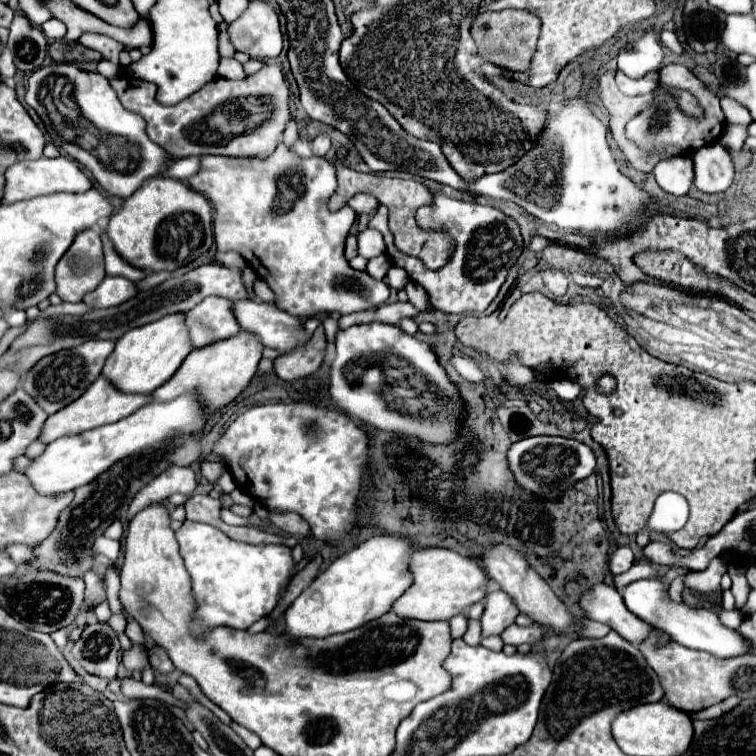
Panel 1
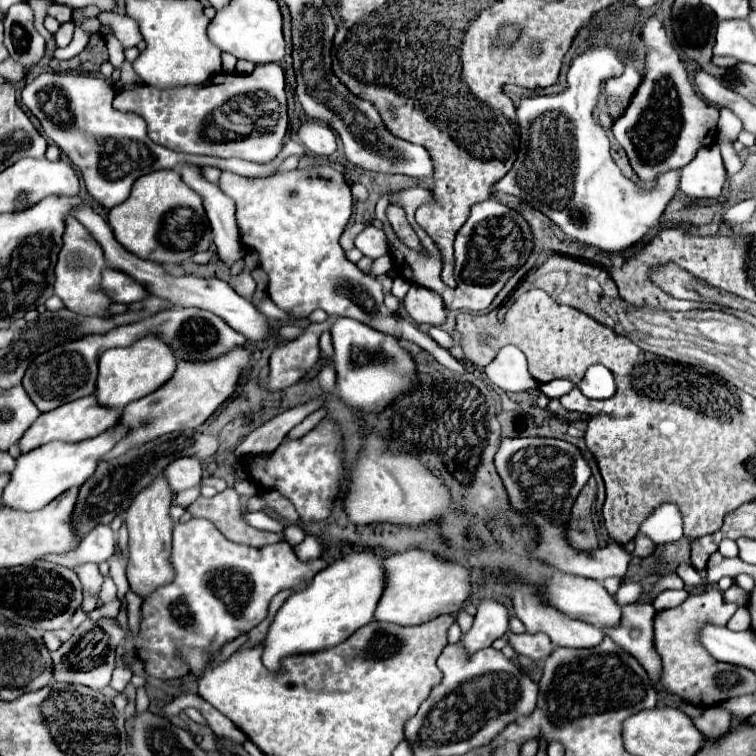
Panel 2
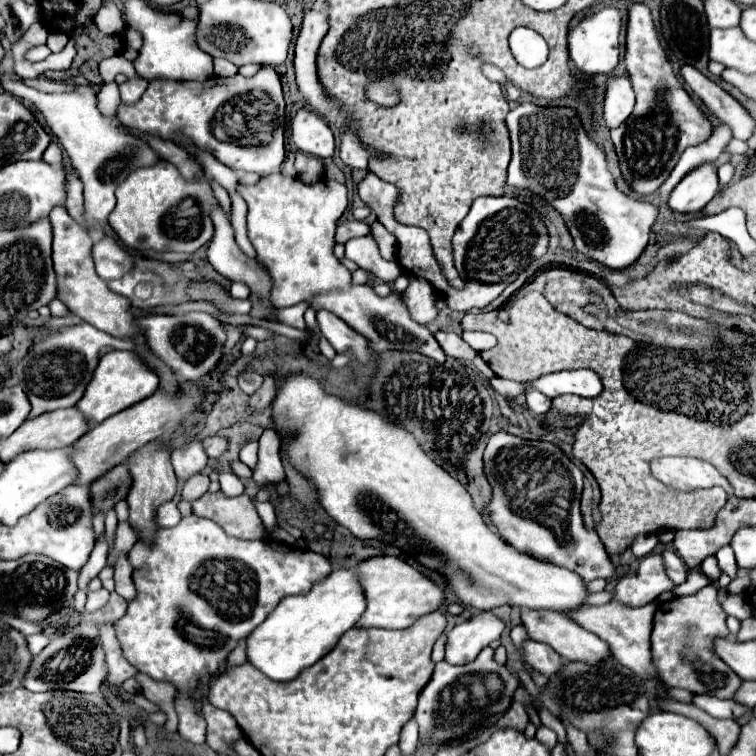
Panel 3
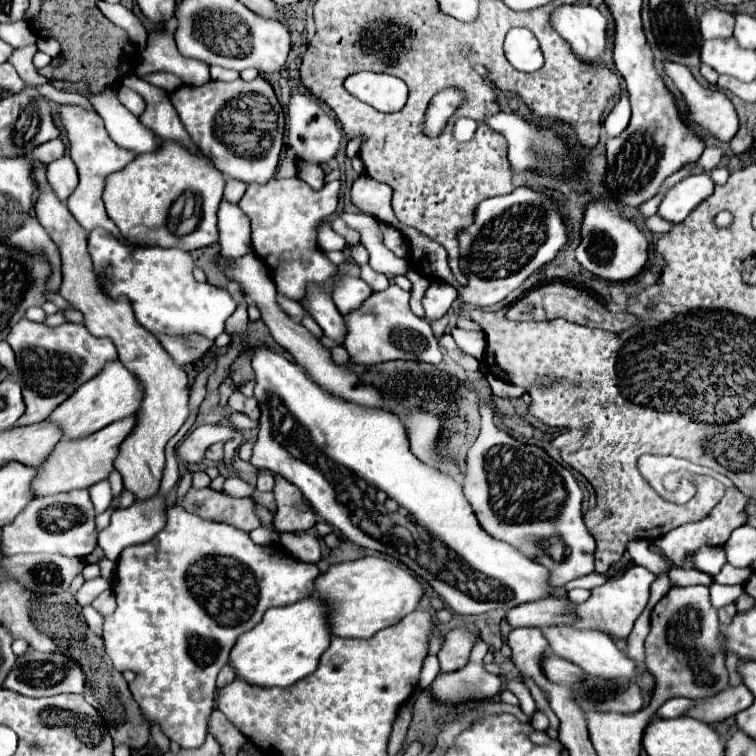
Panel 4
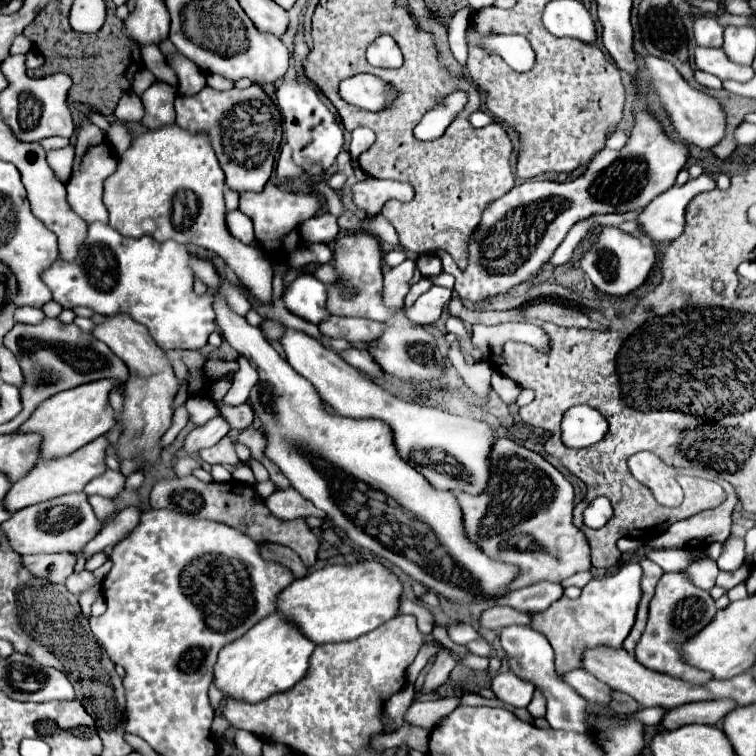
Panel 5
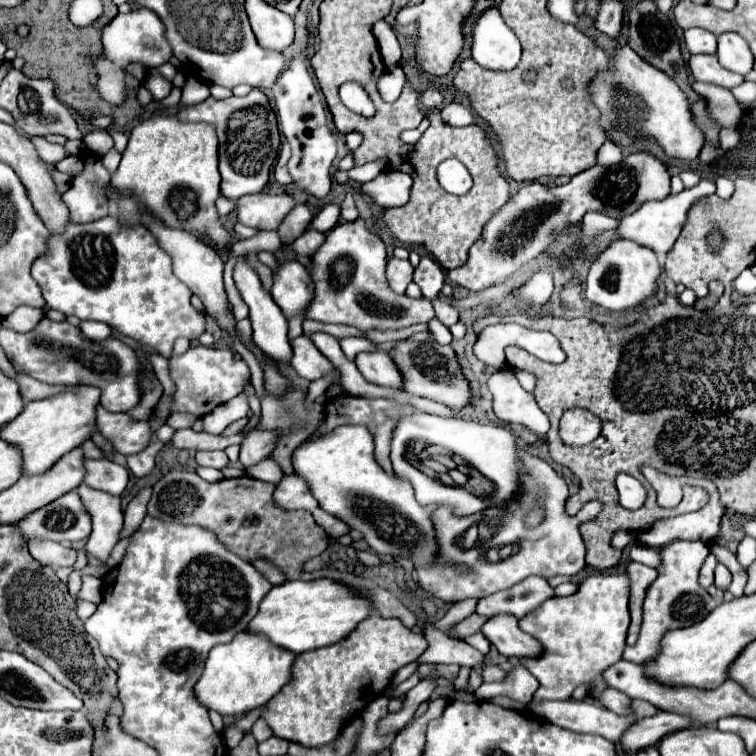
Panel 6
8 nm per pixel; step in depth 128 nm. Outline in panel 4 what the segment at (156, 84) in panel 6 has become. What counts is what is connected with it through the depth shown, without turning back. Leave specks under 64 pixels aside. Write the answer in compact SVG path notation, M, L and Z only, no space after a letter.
M128 76L128 80L124 80L124 86L136 90L144 102L146 102L146 110L144 114L140 116L140 122L152 130L158 138L164 138L164 140L176 140L188 148L194 148L198 150L188 132L184 132L184 126L178 118L178 112L174 110L172 102L170 102L170 96L166 90L158 88L158 86L152 86L150 82L146 80L140 80L136 76Z

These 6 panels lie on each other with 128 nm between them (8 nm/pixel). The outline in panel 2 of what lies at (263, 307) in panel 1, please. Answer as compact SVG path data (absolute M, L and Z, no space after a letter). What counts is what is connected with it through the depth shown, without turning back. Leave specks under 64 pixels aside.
M80 204L72 210L72 216L98 240L98 244L104 250L106 262L122 272L128 272L134 280L138 280L140 284L144 284L144 288L158 296L164 298L168 302L172 302L174 306L194 306L194 308L202 308L208 310L216 316L220 316L222 320L226 320L228 326L232 326L234 330L238 330L240 334L244 334L248 340L264 340L270 336L270 328L268 328L268 320L264 314L260 314L254 304L242 296L238 296L232 286L224 280L218 278L198 278L198 276L172 276L166 270L162 270L162 264L152 264L150 260L140 260L138 256L132 256L132 252L126 252L124 248L120 248L120 244L116 242L116 238L112 236L110 226L86 204Z

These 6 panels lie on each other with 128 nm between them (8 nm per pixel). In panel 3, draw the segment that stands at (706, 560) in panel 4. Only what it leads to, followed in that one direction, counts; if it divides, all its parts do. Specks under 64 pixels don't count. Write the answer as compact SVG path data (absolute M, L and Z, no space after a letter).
M724 546L716 552L716 560L718 560L718 566L724 574L728 574L730 578L734 578L736 574L736 560L734 560L734 552L730 546Z

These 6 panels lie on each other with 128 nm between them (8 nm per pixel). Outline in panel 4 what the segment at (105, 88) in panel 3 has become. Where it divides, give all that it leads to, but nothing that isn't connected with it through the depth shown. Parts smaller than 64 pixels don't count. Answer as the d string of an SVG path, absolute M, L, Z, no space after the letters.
M112 88L112 92L86 94L86 98L92 102L96 112L102 116L110 138L120 148L132 150L136 154L156 150L156 146L158 146L156 136L148 128L144 128L132 112L128 112L120 104L120 100L116 96L116 88Z

